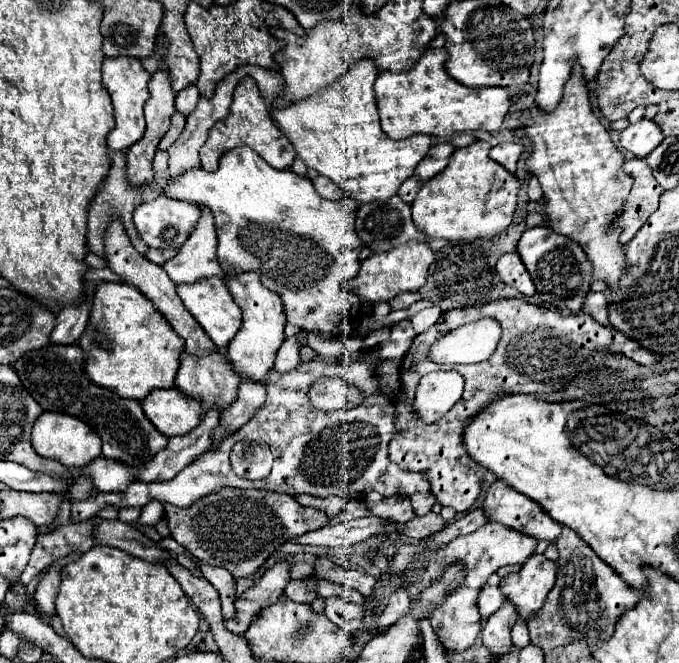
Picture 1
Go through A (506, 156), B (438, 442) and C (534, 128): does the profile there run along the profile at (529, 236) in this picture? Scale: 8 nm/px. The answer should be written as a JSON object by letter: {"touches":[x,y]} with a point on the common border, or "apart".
{"A":"apart","B":{"touches":[561,310]},"C":{"touches":[579,244]}}

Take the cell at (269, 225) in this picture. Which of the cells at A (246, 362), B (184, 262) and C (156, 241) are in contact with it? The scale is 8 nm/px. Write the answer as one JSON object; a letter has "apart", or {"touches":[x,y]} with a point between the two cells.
{"A":{"touches":[265,288]},"B":{"touches":[216,237]},"C":{"touches":[180,200]}}

